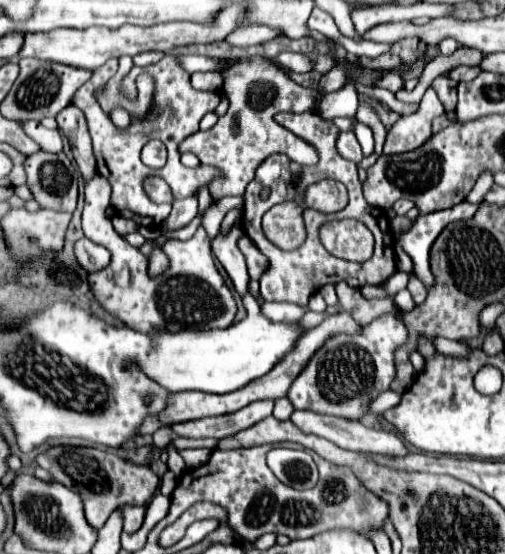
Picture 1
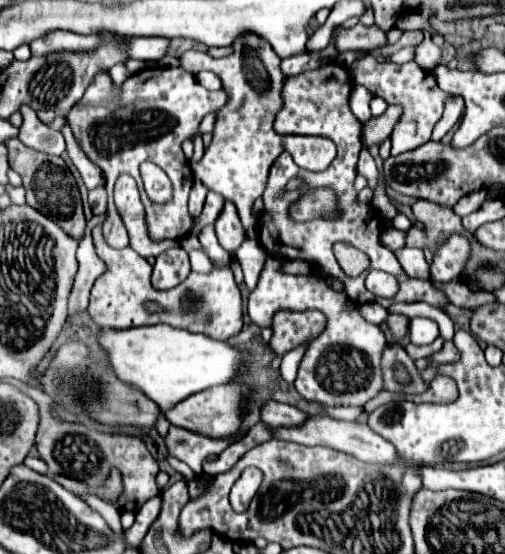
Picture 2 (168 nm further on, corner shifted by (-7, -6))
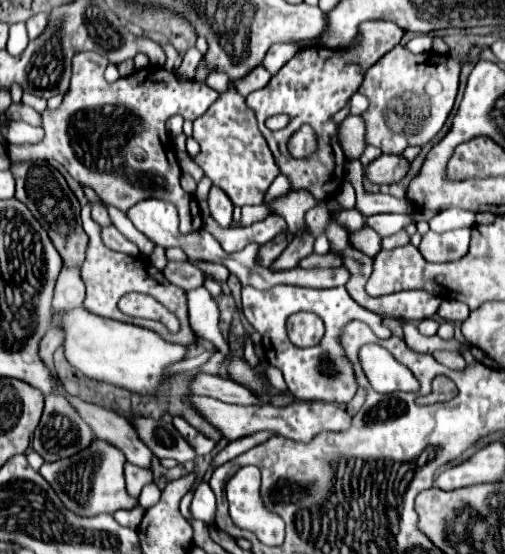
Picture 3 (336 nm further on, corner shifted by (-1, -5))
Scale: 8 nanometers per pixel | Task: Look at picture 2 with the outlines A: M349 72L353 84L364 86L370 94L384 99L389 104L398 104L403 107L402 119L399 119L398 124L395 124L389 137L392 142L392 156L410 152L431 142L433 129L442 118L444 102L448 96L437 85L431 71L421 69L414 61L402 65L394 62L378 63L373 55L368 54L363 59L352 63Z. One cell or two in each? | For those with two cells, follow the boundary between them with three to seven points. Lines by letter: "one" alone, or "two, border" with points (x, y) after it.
A: one

